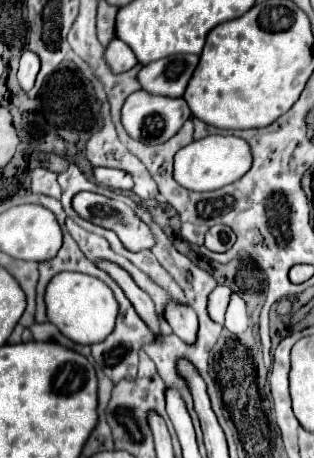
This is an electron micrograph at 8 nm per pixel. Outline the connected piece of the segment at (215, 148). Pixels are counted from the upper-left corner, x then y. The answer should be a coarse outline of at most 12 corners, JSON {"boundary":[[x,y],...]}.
{"boundary":[[206,136],[174,156],[174,178],[208,192],[252,166],[242,138]]}

